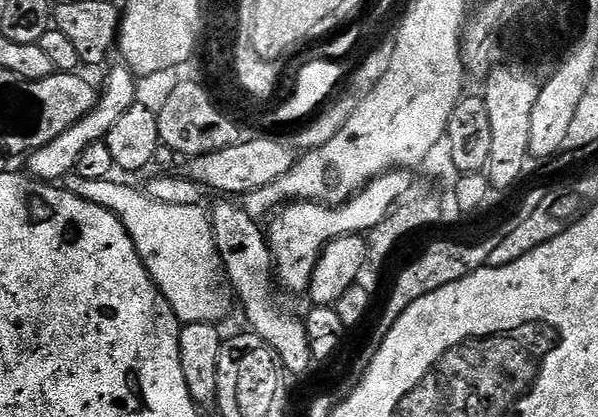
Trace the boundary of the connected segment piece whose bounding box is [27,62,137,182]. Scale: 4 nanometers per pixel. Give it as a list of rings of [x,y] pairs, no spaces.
[[[118,62],[118,65],[111,68],[103,88],[99,91],[96,104],[86,115],[80,117],[68,130],[62,130],[56,138],[46,142],[41,148],[34,149],[27,157],[27,171],[37,179],[49,182],[63,181],[64,177],[69,175],[77,164],[78,155],[82,154],[86,146],[91,142],[104,140],[114,122],[134,104],[136,99],[136,76],[135,73],[126,64]]]

